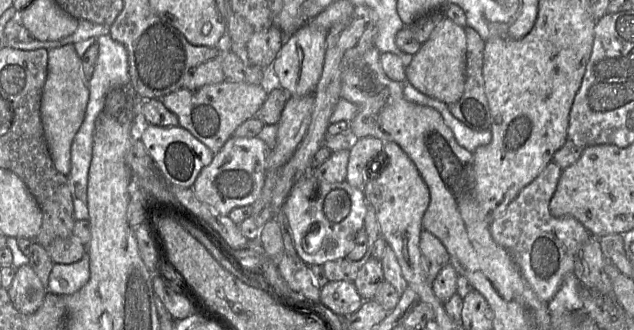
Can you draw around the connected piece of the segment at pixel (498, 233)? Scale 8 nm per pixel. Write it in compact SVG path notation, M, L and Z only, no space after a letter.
M551 161L508 205L505 212L490 224L495 242L512 257L522 276L535 295L544 303L552 300L566 275L573 273L575 260L583 246L591 239L590 232L575 218L558 218L551 214L550 201L556 191L562 169Z

